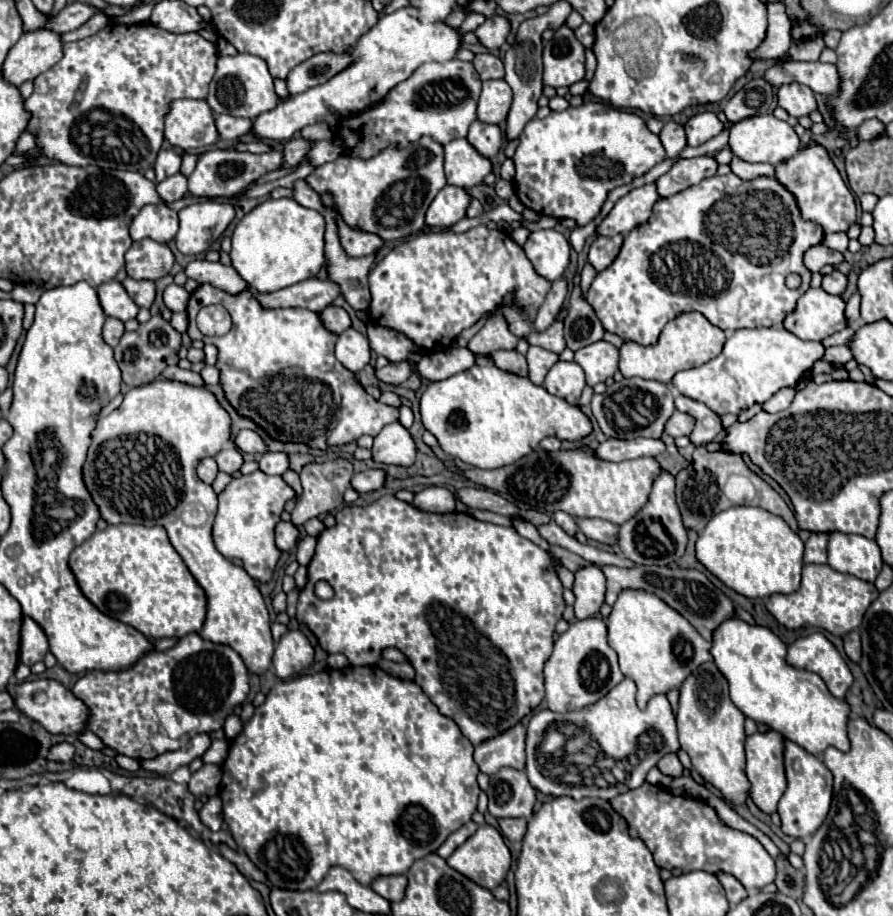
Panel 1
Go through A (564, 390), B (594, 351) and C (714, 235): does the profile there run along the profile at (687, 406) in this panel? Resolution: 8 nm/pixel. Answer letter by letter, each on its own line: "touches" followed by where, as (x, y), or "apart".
A: apart
B: apart
C: apart

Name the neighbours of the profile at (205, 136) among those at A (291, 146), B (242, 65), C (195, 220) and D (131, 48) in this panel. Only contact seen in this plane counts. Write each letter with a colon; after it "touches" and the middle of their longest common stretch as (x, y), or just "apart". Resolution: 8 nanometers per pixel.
A: apart
B: touches (209, 107)
C: apart
D: touches (169, 112)

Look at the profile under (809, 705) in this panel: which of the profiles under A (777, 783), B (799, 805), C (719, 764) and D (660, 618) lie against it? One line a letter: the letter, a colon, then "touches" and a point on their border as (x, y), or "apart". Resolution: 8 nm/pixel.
A: touches (778, 732)
B: touches (802, 747)
C: touches (728, 688)
D: touches (710, 651)

